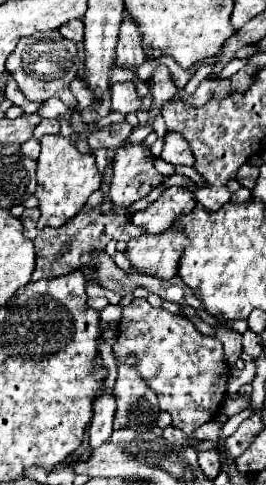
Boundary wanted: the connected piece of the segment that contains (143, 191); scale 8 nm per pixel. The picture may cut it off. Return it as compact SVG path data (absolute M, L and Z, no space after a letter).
M125 144L115 152L109 200L117 208L129 208L147 196L163 176L153 168L151 150L143 144Z

